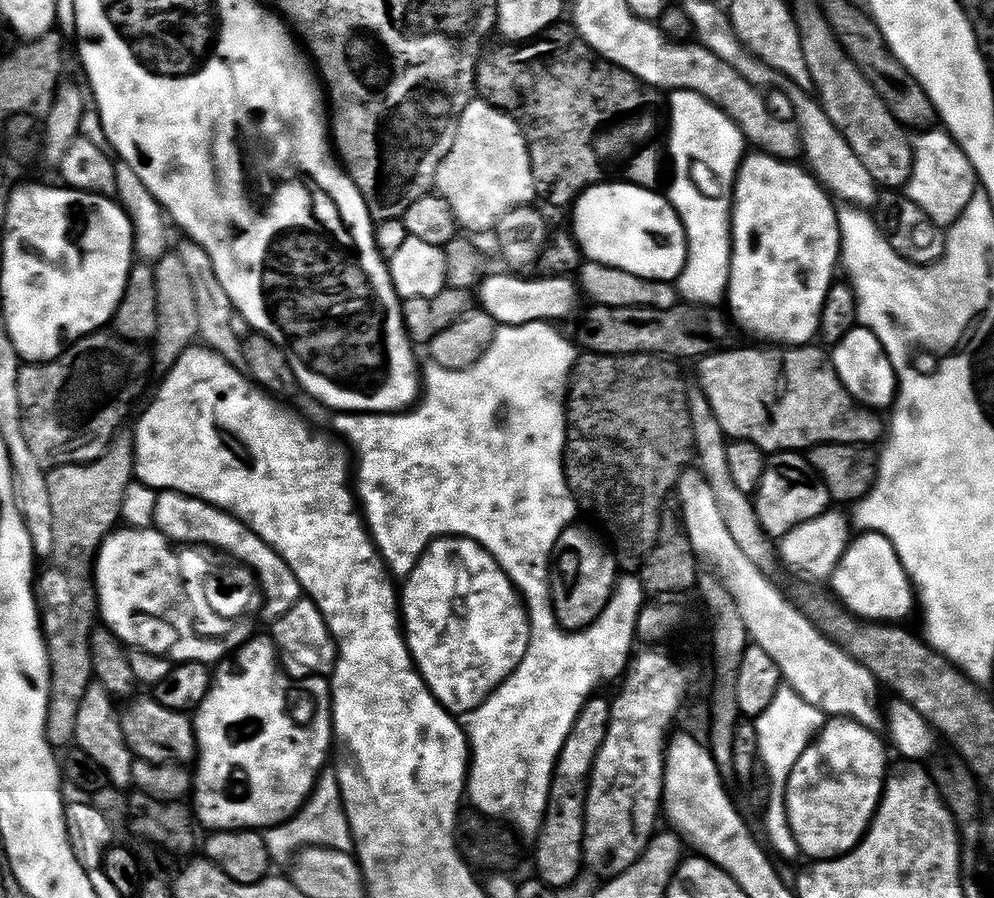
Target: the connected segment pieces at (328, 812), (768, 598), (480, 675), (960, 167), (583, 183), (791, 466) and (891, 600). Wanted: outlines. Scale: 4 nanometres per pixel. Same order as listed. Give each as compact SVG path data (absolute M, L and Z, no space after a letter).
M331 770L321 772L320 779L316 781L316 788L303 808L292 819L284 824L278 824L274 828L269 828L263 833L266 850L270 854L273 865L291 865L294 857L307 848L329 848L351 853L354 841L348 815L344 809L345 799L346 792L342 787L342 780L340 784L339 778Z
M699 470L681 471L674 492L677 497L680 495L679 511L692 549L703 563L705 560L709 564L707 567L733 596L751 643L766 650L766 654L778 662L778 670L787 687L794 689L806 698L806 702L820 708L829 717L857 720L859 724L875 729L879 720L881 723L882 716L876 713L875 706L864 693L864 669L843 648L818 631L799 607L794 608L784 600L783 594L768 581L771 579L765 572L754 566L742 550L738 550L734 538L730 538L730 530L726 530L726 522L718 510L718 498L714 498L714 490L710 490L710 482L706 482Z
M465 536L433 540L403 584L402 627L416 667L447 712L471 714L526 658L532 621L520 593L499 562Z
M924 130L912 145L913 172L906 187L906 195L922 208L935 224L951 226L970 206L978 190L978 177L970 158L957 146L947 131Z
M553 26L547 32L527 42L508 42L503 45L505 48L496 48L485 56L483 53L476 66L476 87L479 95L520 123L520 129L523 130L528 143L532 173L541 189L557 188L560 192L572 192L571 194L579 193L585 188L593 188L595 184L633 184L649 190L659 189L664 168L666 176L666 112L662 107L661 93L642 83L637 76L630 75L625 68L619 68L617 64L611 64L603 56L597 56L596 51L584 41L575 27L564 27Z
M778 452L768 461L754 503L766 534L773 538L783 538L790 530L824 515L829 511L833 498L824 481L809 464L807 455L799 452Z
M865 531L849 543L848 551L830 577L831 591L853 616L869 622L904 620L914 608L914 589L894 546L880 532Z

